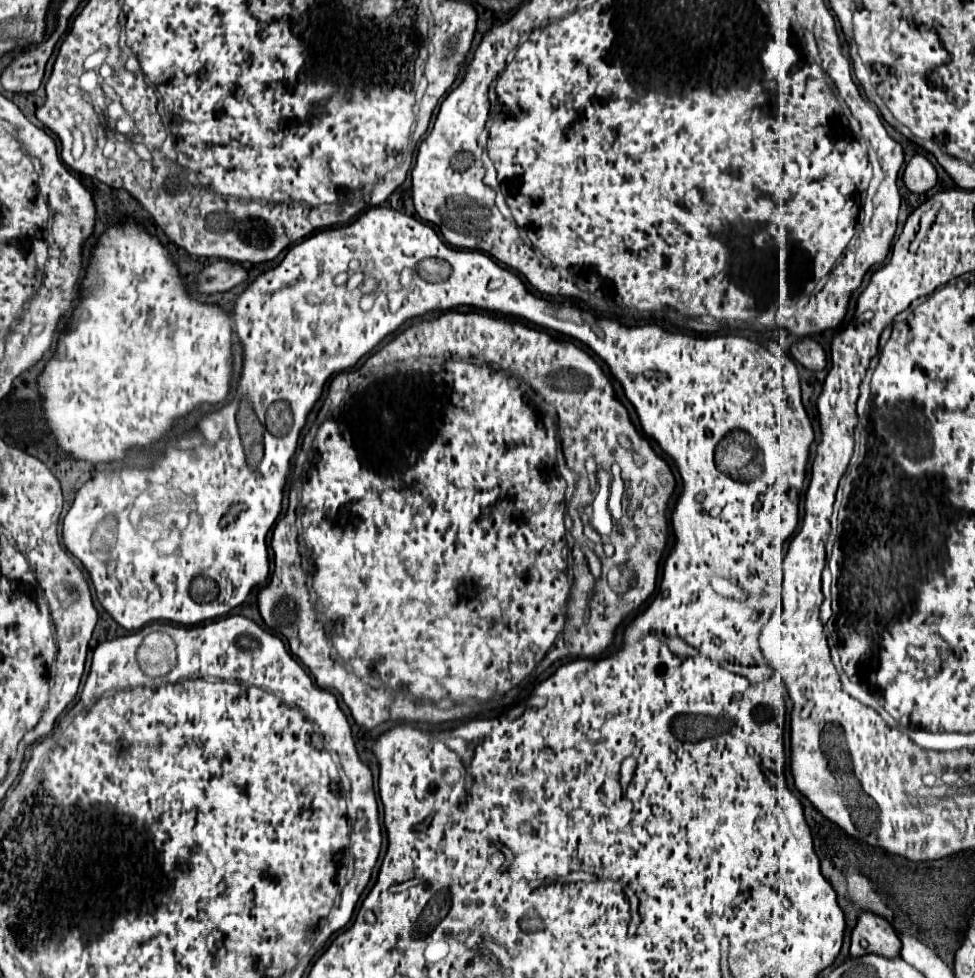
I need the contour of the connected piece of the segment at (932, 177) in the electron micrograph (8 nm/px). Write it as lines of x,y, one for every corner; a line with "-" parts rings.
915,154
905,168
903,182
911,192
927,192
937,182
935,166
923,154

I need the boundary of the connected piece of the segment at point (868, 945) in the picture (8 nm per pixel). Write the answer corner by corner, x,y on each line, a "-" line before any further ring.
869,910
861,912
851,932
851,954
863,956
867,952
881,954
887,958
899,956
899,938
893,926
883,916

